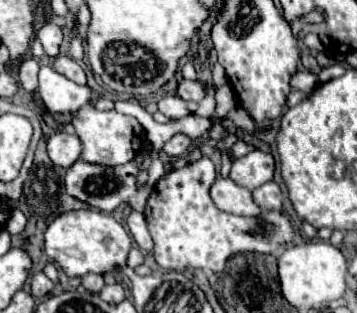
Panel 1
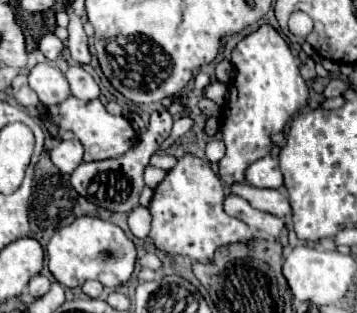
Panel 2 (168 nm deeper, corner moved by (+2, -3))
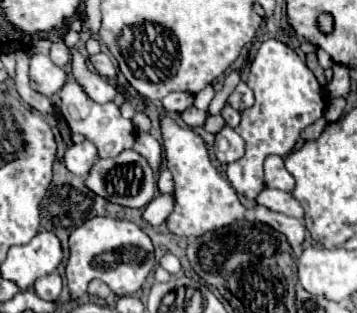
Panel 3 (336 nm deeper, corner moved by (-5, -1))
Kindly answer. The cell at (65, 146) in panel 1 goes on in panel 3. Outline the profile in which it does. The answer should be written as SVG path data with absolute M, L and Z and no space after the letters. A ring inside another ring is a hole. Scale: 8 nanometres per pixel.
M84 140L84 142L74 144L74 146L70 146L70 148L66 150L66 154L64 154L64 164L66 164L66 168L68 168L72 174L76 174L76 176L86 176L86 174L90 172L90 168L92 168L92 164L94 164L96 158L98 158L98 156L96 156L96 146L94 146L92 142Z

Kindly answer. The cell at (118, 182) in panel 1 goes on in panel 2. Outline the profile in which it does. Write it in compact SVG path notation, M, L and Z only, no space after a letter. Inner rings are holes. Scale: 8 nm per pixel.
M165 108L155 110L151 114L149 126L149 132L137 140L137 146L133 146L133 150L127 150L117 158L107 158L101 162L81 162L71 174L71 186L89 202L113 212L131 212L135 206L139 206L139 194L145 186L143 170L147 168L151 154L169 138L173 117Z

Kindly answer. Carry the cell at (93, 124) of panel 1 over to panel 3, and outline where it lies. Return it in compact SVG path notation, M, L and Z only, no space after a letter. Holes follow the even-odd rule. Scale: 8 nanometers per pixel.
M68 82L60 90L60 112L66 118L72 132L86 136L86 140L90 140L98 148L98 158L118 156L122 150L128 150L134 146L136 130L132 126L132 120L126 120L114 102L98 104L98 102L90 100L76 82Z

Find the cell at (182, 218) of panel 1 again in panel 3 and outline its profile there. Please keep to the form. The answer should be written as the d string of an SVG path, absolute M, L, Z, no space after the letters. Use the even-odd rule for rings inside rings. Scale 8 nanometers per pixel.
M168 116L162 118L162 136L166 164L174 176L174 210L166 218L166 228L174 236L200 238L206 232L216 232L244 220L246 208L240 204L232 184L228 184L228 180L212 166L204 140L192 130L178 126Z

